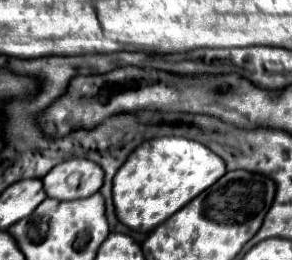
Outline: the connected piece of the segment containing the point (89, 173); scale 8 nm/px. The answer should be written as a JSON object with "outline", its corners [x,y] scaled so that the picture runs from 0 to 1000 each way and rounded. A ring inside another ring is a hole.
{"outline":[[[229,612],[188,635],[147,688],[161,758],[236,773],[332,742],[353,712],[353,650],[305,612]]]}

